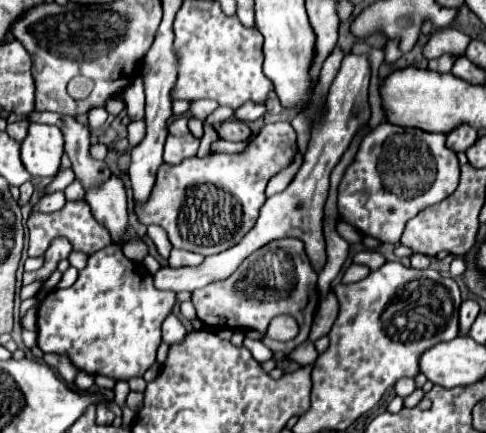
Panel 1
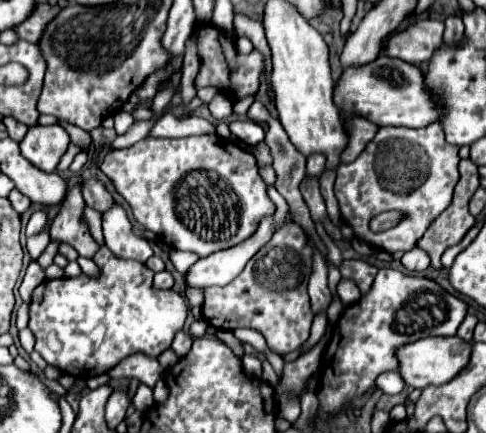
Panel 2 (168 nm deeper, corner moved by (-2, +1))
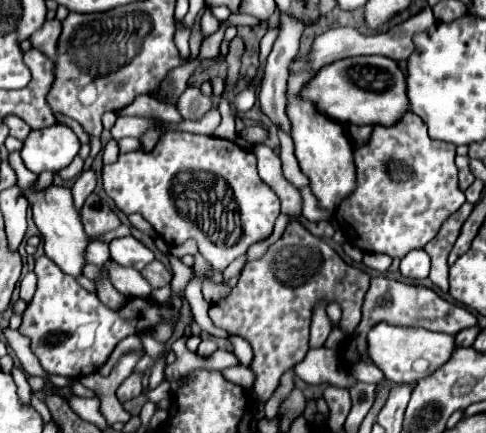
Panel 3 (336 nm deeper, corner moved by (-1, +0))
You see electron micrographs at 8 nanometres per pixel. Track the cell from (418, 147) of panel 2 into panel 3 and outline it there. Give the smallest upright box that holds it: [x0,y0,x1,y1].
[335,112,465,258]

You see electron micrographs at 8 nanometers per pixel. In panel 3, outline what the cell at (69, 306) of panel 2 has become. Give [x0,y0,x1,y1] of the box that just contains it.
[19,258,179,378]

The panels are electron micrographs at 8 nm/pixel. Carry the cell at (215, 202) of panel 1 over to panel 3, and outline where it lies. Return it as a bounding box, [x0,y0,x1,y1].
[103,130,279,272]

